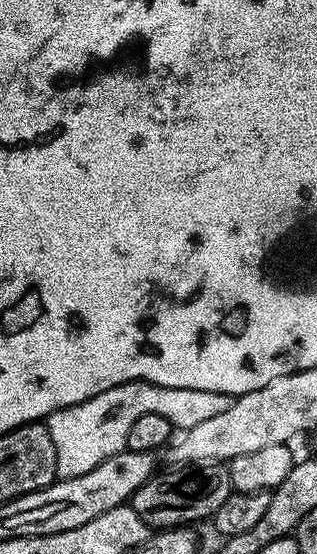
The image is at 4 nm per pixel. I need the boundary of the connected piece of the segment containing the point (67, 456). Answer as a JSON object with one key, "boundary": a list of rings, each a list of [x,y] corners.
{"boundary":[[[131,381],[110,391],[102,391],[102,395],[94,395],[94,399],[83,401],[80,405],[54,411],[46,419],[46,424],[50,439],[54,439],[57,478],[86,475],[86,471],[94,471],[98,463],[110,459],[110,455],[118,455],[128,448],[126,435],[130,435],[130,426],[141,415],[166,415],[173,430],[183,431],[198,427],[198,423],[203,423],[205,419],[227,411],[233,400],[233,394],[230,393],[194,391],[151,385],[149,381]]]}

